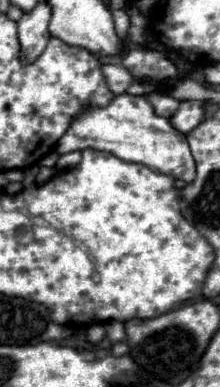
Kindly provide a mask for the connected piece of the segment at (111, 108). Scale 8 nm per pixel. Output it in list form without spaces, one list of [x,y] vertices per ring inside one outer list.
[[[120,94],[114,96],[114,100],[106,108],[90,108],[82,112],[62,136],[56,150],[58,154],[68,154],[86,148],[110,152],[126,162],[140,162],[156,172],[184,180],[186,184],[196,178],[196,162],[190,152],[186,134],[182,136],[182,132],[172,126],[170,118],[158,116],[146,96]]]

